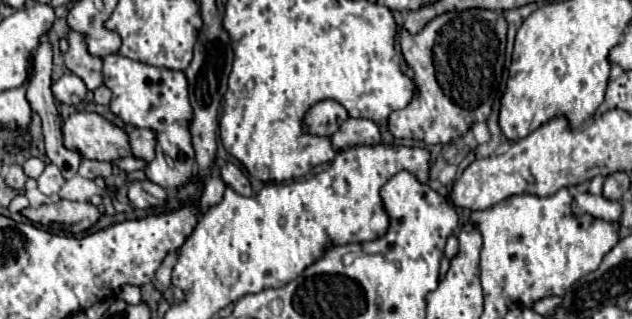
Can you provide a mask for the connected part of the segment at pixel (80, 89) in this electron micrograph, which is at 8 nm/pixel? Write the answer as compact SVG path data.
M62 75L58 81L52 83L52 93L60 103L66 105L80 105L86 99L86 85L80 77L76 75Z

